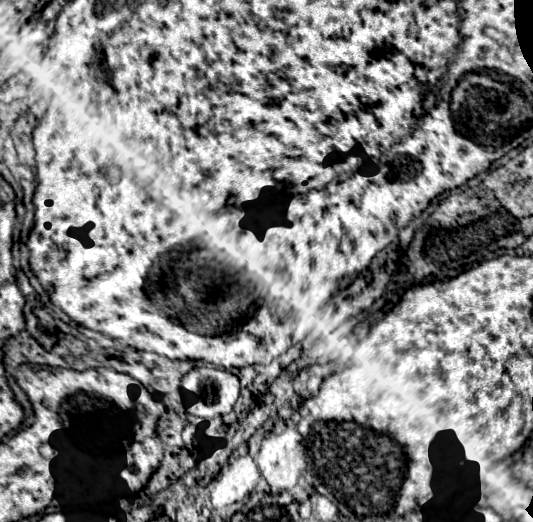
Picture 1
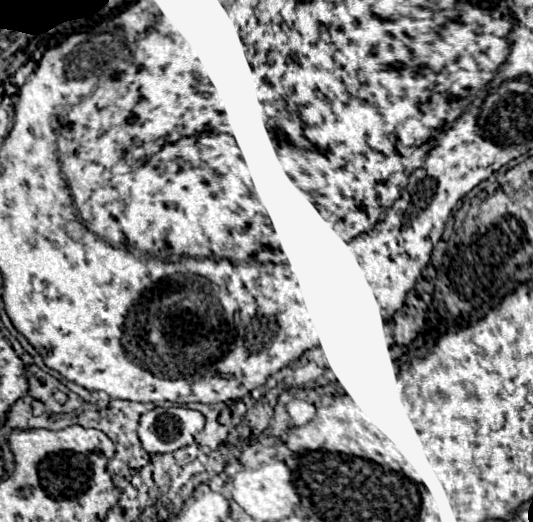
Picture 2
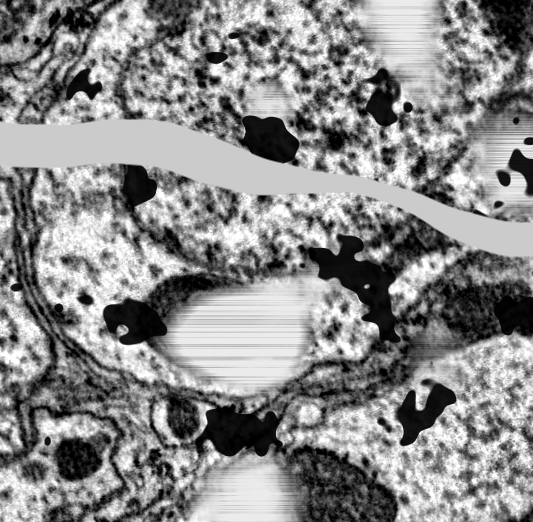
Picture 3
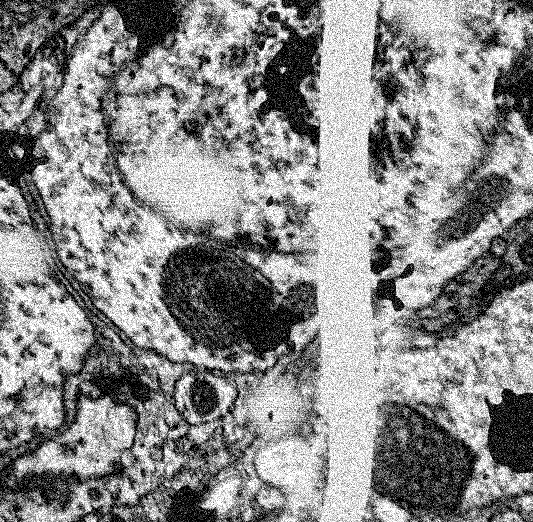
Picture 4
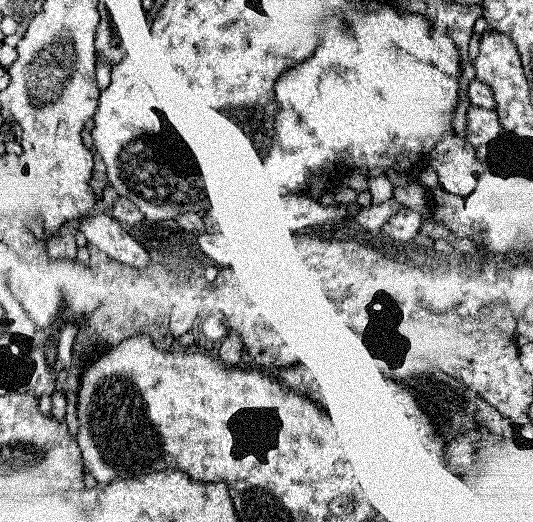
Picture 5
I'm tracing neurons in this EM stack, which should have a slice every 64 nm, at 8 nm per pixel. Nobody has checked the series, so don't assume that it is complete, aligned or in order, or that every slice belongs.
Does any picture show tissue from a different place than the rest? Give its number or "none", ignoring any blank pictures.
5

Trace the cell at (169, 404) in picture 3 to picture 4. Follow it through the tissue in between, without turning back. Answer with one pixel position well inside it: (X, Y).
(201, 398)

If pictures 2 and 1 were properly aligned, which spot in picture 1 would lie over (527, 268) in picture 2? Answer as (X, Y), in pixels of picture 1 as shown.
(509, 245)

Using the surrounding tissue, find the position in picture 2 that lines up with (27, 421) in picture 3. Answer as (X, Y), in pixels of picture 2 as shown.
(15, 444)

